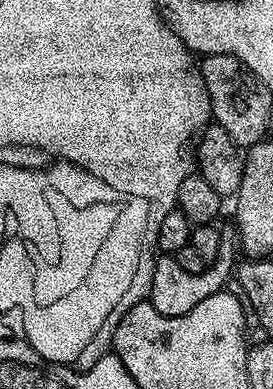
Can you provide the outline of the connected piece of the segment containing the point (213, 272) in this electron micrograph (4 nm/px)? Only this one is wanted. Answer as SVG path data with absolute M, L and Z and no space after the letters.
M222 223L220 230L221 251L218 252L217 259L205 267L203 274L191 274L188 270L183 270L183 266L179 266L176 255L161 254L156 257L153 263L154 274L150 279L150 290L147 300L155 310L159 310L159 314L164 316L182 316L187 314L191 310L195 310L195 306L199 306L199 302L204 302L207 298L211 298L211 294L222 291L228 285L225 284L228 280L230 283L231 277L235 272L235 265L239 260L237 230L232 223Z

